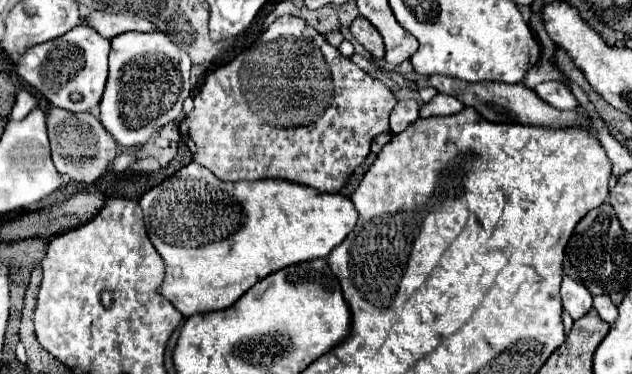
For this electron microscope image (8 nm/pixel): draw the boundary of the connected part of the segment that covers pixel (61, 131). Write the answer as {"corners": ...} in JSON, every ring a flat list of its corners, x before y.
{"corners":[[62,108,48,110,48,136,52,146,52,160,60,174,70,176,76,182,96,182,110,166,110,162,118,154,118,144,110,134,106,134,100,120,92,114,70,114]]}

